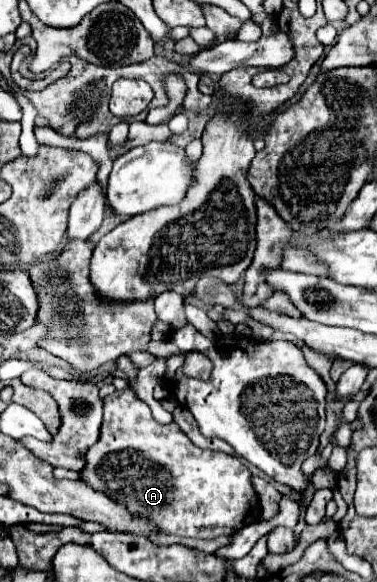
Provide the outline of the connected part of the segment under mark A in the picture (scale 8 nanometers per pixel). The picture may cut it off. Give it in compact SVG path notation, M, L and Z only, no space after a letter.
M131 389L115 391L105 399L105 413L101 435L95 445L85 453L85 467L79 471L81 481L89 487L107 493L109 499L125 505L129 513L147 519L159 533L195 537L195 539L217 539L221 535L233 535L241 527L259 521L259 499L251 485L251 473L239 457L205 451L195 447L187 435L175 425L161 425L153 419L151 409L137 399Z

